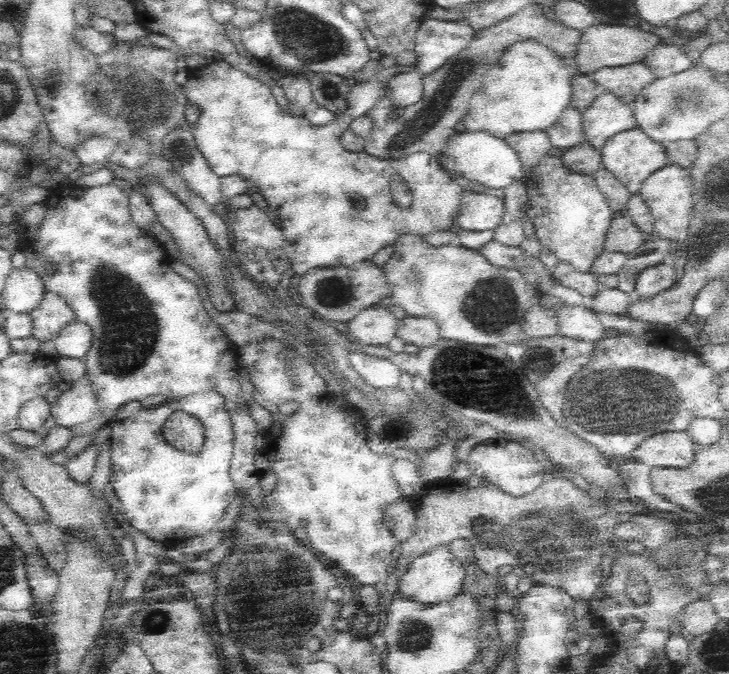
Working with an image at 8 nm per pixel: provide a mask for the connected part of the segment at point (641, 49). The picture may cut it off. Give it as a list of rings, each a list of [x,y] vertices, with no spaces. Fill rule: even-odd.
[[[597,22],[581,31],[580,42],[576,46],[575,65],[582,74],[590,75],[599,68],[624,67],[636,62],[642,63],[642,58],[660,42],[660,38],[652,32],[644,32],[634,26],[614,26]]]

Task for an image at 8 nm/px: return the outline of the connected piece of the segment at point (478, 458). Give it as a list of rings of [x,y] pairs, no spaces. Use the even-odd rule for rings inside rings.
[[[485,440],[478,443],[470,452],[467,459],[467,467],[471,474],[480,476],[482,480],[500,487],[502,491],[514,497],[525,496],[539,488],[544,482],[544,476],[548,470],[546,460],[538,460],[532,454],[532,449],[520,446],[512,440]]]

